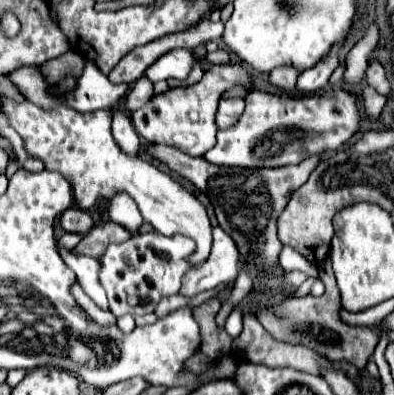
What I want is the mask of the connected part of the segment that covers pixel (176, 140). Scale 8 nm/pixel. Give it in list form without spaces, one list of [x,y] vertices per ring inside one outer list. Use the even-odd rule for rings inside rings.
[[[239,64],[211,66],[209,70],[205,70],[203,78],[197,84],[169,88],[167,92],[153,96],[145,106],[135,110],[133,126],[135,126],[137,134],[141,138],[145,138],[147,142],[175,146],[189,156],[203,156],[215,144],[217,102],[219,102],[221,94],[235,84],[243,84],[247,88],[251,86],[249,74]]]

